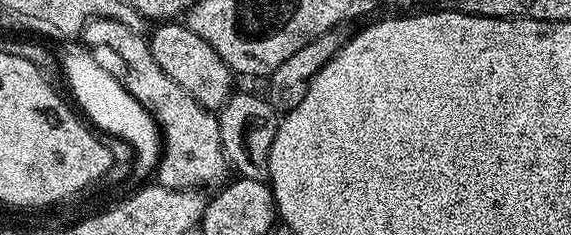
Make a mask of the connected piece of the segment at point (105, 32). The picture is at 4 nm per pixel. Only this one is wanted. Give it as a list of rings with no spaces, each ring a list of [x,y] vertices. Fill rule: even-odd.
[[[91,19],[82,29],[81,42],[90,49],[99,47],[122,62],[120,71],[122,85],[128,94],[147,111],[157,123],[161,134],[161,155],[156,168],[156,183],[159,187],[192,191],[217,188],[227,182],[228,164],[222,151],[222,138],[218,129],[217,114],[209,107],[202,107],[152,57],[147,36],[142,31],[133,31],[115,19]]]

